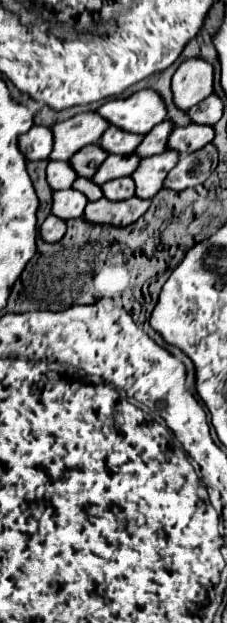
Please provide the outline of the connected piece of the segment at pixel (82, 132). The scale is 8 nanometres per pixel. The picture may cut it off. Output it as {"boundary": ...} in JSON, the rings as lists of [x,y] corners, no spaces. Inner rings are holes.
{"boundary":[[[96,111],[78,113],[72,119],[56,123],[52,127],[54,133],[54,151],[50,159],[68,161],[78,149],[90,143],[98,143],[102,133],[108,129],[108,121],[100,117]]]}

